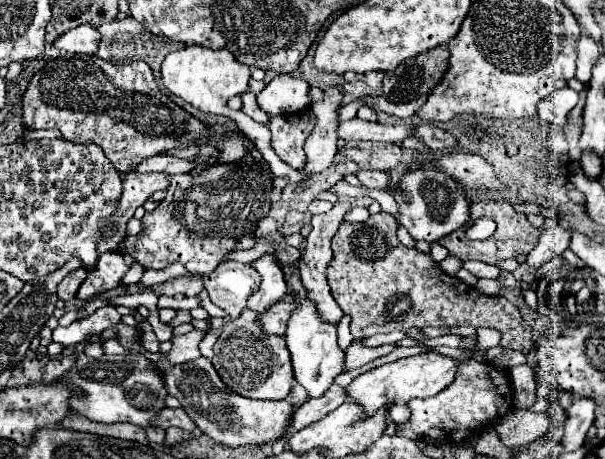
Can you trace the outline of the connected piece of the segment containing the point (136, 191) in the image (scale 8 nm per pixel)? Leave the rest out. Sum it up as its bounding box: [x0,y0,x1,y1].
[98,173,170,251]

